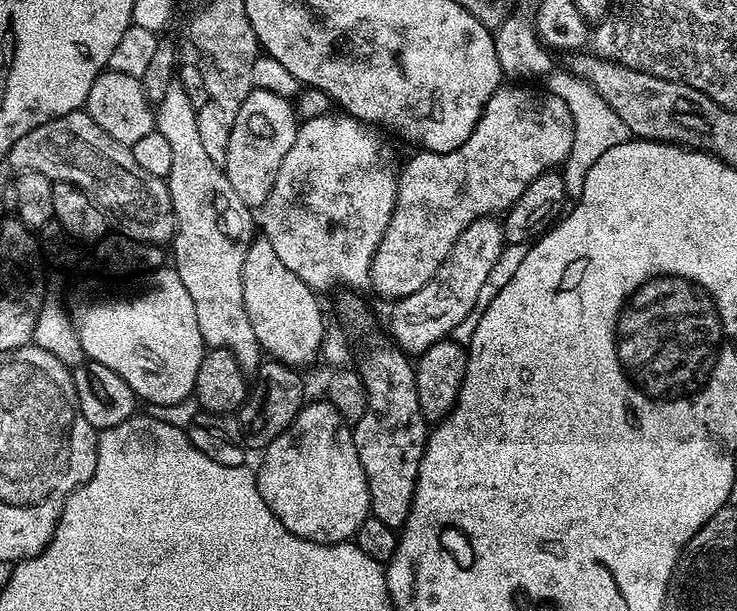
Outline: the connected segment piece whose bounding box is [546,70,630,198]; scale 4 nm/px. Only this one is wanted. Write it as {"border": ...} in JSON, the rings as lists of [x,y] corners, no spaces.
{"border":[[[564,70],[564,72],[554,73],[549,78],[546,88],[552,95],[566,102],[570,116],[574,118],[574,146],[570,150],[568,159],[562,165],[562,175],[569,197],[579,198],[590,166],[594,166],[594,162],[598,162],[598,158],[602,158],[606,150],[629,139],[630,133],[626,122],[610,108],[602,98],[602,94],[595,92],[581,76],[576,76],[572,71]]]}

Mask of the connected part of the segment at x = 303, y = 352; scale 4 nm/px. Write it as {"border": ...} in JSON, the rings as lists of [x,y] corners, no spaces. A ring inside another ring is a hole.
{"border":[[[253,239],[242,270],[242,286],[246,314],[250,314],[250,326],[254,326],[254,338],[258,338],[261,349],[271,359],[297,370],[304,370],[307,364],[321,359],[326,323],[316,301],[317,293],[279,260],[268,240]]]}

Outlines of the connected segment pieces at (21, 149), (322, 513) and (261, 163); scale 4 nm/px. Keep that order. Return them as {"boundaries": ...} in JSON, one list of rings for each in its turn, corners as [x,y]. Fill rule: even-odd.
{"boundaries":[[[[87,111],[71,112],[62,118],[47,120],[42,126],[30,130],[30,134],[26,134],[22,138],[18,138],[18,142],[14,142],[14,146],[8,152],[6,164],[7,167],[12,167],[13,173],[16,174],[27,171],[37,172],[46,174],[46,178],[50,178],[54,182],[61,180],[78,186],[104,211],[111,227],[119,235],[129,236],[130,239],[143,244],[161,246],[167,245],[176,235],[176,215],[170,202],[170,190],[167,183],[154,178],[154,174],[142,170],[138,166],[138,162],[134,162],[131,147],[114,142],[114,138],[110,138],[110,134],[106,134],[106,130],[102,130],[102,126],[98,126],[98,122],[94,122],[94,118],[90,118]]],[[[320,398],[317,404],[305,403],[296,417],[292,419],[292,425],[278,438],[270,441],[267,448],[263,449],[262,456],[264,456],[264,461],[261,462],[260,468],[255,469],[258,494],[262,494],[266,506],[270,506],[270,510],[278,518],[278,522],[282,522],[282,526],[286,526],[286,530],[290,530],[290,534],[319,544],[343,544],[355,537],[359,527],[370,516],[370,490],[366,482],[366,474],[362,470],[362,462],[358,462],[358,450],[354,446],[352,428],[341,420],[338,410],[334,410],[334,406],[328,403],[327,399]]],[[[255,87],[241,99],[236,120],[230,125],[228,153],[222,167],[230,178],[230,186],[238,190],[238,198],[249,208],[259,209],[266,202],[278,166],[282,166],[282,158],[294,146],[297,127],[298,113],[291,99]]]]}

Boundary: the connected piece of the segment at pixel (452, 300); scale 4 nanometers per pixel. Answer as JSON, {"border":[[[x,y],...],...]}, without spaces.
{"border":[[[499,219],[475,220],[468,226],[458,238],[458,242],[454,242],[450,254],[446,254],[446,262],[438,266],[438,274],[434,274],[434,278],[430,278],[430,282],[426,282],[422,290],[414,290],[414,294],[391,305],[392,336],[396,339],[395,347],[405,354],[419,354],[434,346],[434,342],[451,337],[462,322],[462,318],[477,311],[478,294],[482,294],[482,286],[486,286],[486,278],[490,278],[490,270],[494,270],[494,262],[498,262],[505,246],[504,226]]]}

